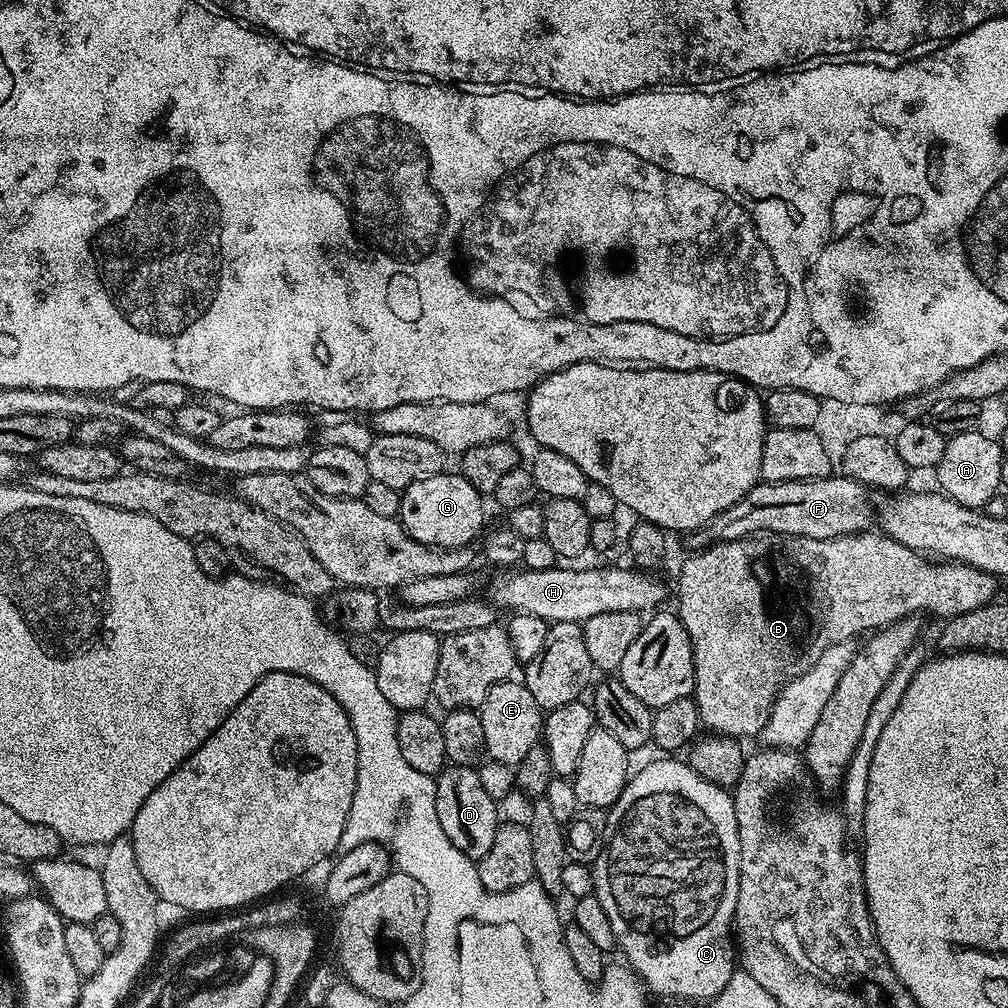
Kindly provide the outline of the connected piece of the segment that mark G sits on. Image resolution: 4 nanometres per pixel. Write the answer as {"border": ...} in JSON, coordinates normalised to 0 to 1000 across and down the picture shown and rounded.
{"border":[[[441,466],[435,472],[419,474],[400,484],[397,490],[396,517],[402,528],[429,544],[463,544],[468,535],[479,529],[481,493],[462,474]]]}

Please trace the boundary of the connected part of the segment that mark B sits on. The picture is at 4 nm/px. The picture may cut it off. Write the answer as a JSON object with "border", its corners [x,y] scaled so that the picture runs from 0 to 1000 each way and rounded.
{"border":[[[872,526],[850,528],[848,532],[832,532],[822,536],[755,530],[741,532],[738,536],[705,540],[700,545],[688,547],[686,551],[687,553],[676,562],[675,572],[671,575],[672,604],[670,603],[670,606],[687,638],[688,673],[694,671],[694,675],[774,675],[774,671],[780,671],[785,675],[788,671],[795,671],[824,639],[836,639],[844,636],[846,634],[844,631],[854,630],[853,632],[856,632],[866,625],[872,625],[891,615],[912,612],[914,610],[912,607],[922,607],[925,611],[943,613],[958,609],[962,605],[970,605],[975,599],[985,598],[987,591],[984,590],[987,589],[988,579],[990,579],[989,572],[961,560],[926,558],[905,544],[895,542],[895,538],[887,538],[887,534],[878,532]]]}

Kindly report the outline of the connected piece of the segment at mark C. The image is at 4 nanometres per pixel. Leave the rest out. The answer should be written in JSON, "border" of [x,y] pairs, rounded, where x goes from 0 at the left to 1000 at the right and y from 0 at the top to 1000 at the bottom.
{"border":[[[655,752],[647,754],[636,766],[628,765],[623,778],[617,784],[613,796],[602,803],[603,826],[587,861],[587,870],[591,880],[590,888],[597,895],[597,903],[609,919],[609,931],[614,943],[619,943],[618,951],[624,960],[635,969],[640,981],[648,989],[664,988],[667,992],[695,992],[701,994],[710,991],[714,983],[724,974],[727,964],[732,960],[732,944],[728,939],[727,909],[732,895],[732,871],[734,870],[734,836],[732,835],[732,812],[728,808],[726,786],[698,774],[686,762],[683,756],[675,752]]]}

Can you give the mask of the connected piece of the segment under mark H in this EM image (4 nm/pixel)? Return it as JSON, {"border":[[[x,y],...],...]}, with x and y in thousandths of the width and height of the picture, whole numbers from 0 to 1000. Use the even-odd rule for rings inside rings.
{"border":[[[553,562],[547,563],[546,565],[534,565],[533,567],[525,567],[523,565],[512,565],[516,567],[509,566],[507,569],[509,571],[504,571],[501,575],[496,575],[492,579],[492,584],[489,585],[488,591],[486,591],[487,598],[491,599],[493,604],[500,605],[500,603],[509,603],[507,606],[509,608],[515,609],[521,607],[527,611],[533,611],[538,613],[541,617],[562,617],[563,611],[571,611],[576,617],[589,613],[589,609],[597,609],[598,607],[608,607],[609,605],[617,605],[618,607],[630,607],[632,609],[639,609],[642,603],[650,604],[652,601],[650,599],[655,599],[659,595],[659,579],[655,575],[650,575],[650,570],[644,569],[642,566],[632,565],[630,563],[623,562],[623,563],[567,563],[571,562],[560,562],[563,563],[559,563],[559,562]]]}

